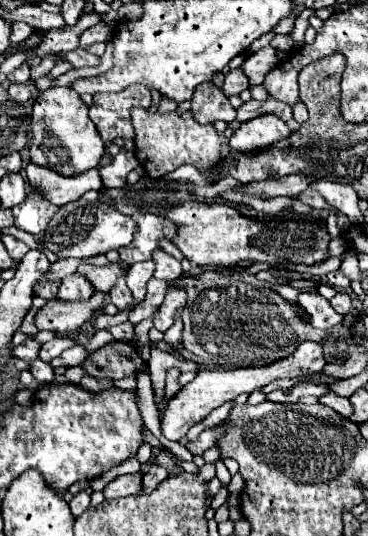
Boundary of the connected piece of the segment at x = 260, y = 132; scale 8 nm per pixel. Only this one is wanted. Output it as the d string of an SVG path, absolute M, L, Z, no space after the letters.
M265 114L263 118L255 118L251 122L241 124L235 134L229 138L229 150L231 152L259 152L275 142L287 138L291 130L281 118L275 118L275 114Z

